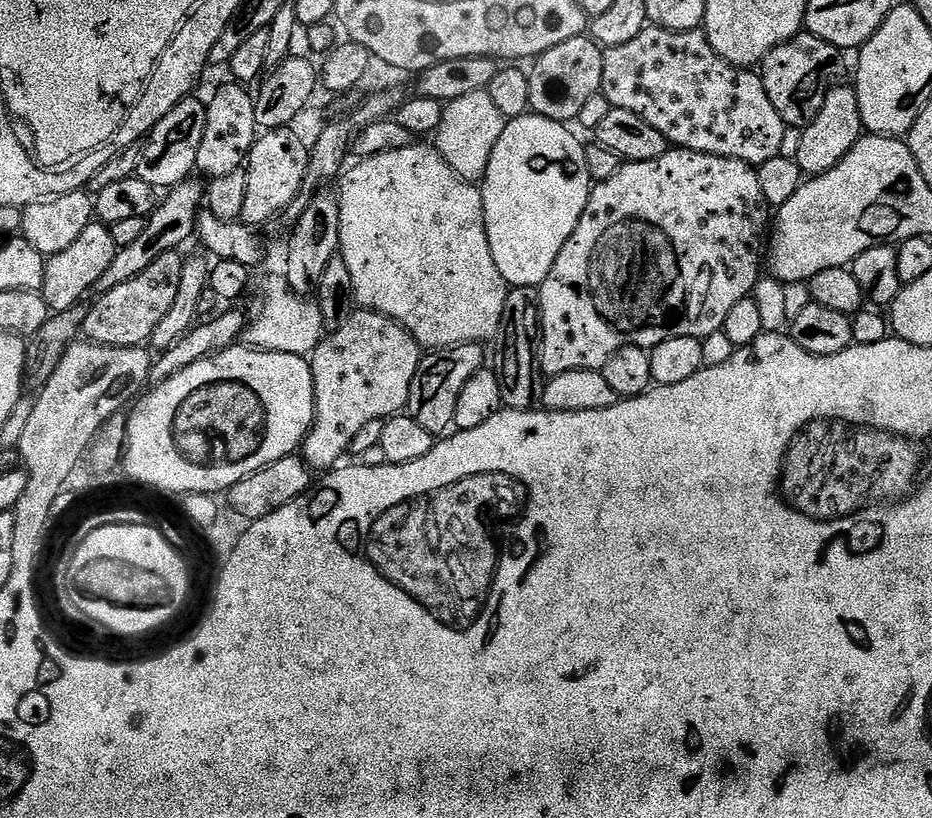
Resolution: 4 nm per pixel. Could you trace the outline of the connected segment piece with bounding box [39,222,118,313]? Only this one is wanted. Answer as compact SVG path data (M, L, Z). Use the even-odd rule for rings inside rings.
M93 222L82 230L78 242L73 242L62 254L54 254L44 261L44 281L40 287L40 295L43 296L49 313L70 310L82 299L85 299L95 289L98 278L106 274L110 262L114 262L118 249L114 242L112 229L109 225Z

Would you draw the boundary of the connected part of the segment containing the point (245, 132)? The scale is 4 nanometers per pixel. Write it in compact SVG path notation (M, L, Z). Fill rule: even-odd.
M227 82L207 101L206 134L202 134L202 146L198 146L196 172L204 178L225 176L245 167L248 152L256 141L256 102L247 87Z

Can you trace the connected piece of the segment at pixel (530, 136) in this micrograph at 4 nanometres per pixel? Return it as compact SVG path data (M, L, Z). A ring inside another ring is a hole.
M519 116L505 123L502 138L498 138L494 154L490 154L490 166L486 166L480 188L486 238L490 242L490 254L494 254L498 274L502 274L512 288L536 288L544 283L562 246L566 246L570 234L574 234L592 193L594 181L586 166L585 145L580 145L579 138L568 128L571 127L567 123L545 116Z

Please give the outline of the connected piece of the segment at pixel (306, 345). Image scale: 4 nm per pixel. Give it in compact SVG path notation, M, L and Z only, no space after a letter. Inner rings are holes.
M287 279L266 281L256 300L260 305L245 323L242 333L243 343L247 347L254 348L257 352L281 352L307 357L319 346L325 335L320 306L293 292L288 287Z

